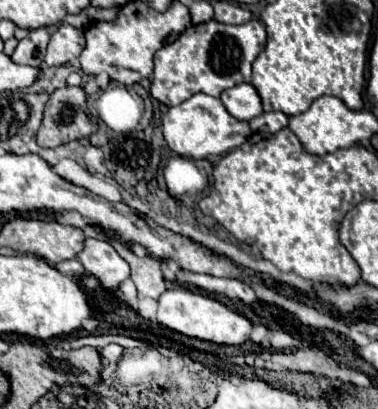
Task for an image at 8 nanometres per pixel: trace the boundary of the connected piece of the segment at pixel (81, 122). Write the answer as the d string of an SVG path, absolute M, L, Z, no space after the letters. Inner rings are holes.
M66 86L54 90L46 104L42 126L36 140L42 148L56 148L60 144L88 138L96 132L88 114L82 110L86 104L86 92L78 86Z

